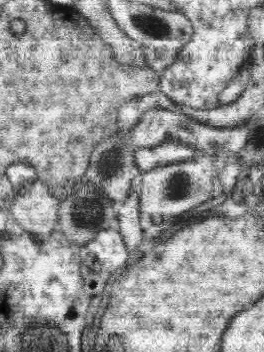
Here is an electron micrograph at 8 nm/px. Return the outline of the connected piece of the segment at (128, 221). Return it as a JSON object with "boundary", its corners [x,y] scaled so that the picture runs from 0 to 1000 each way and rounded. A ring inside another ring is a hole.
{"boundary":[[[496,548],[470,574],[443,585],[451,659],[485,713],[549,699],[542,653],[527,636],[530,565],[527,548]]]}

